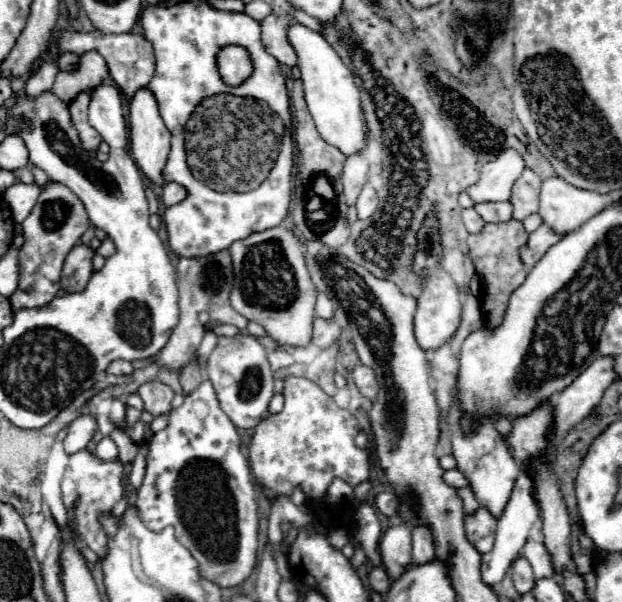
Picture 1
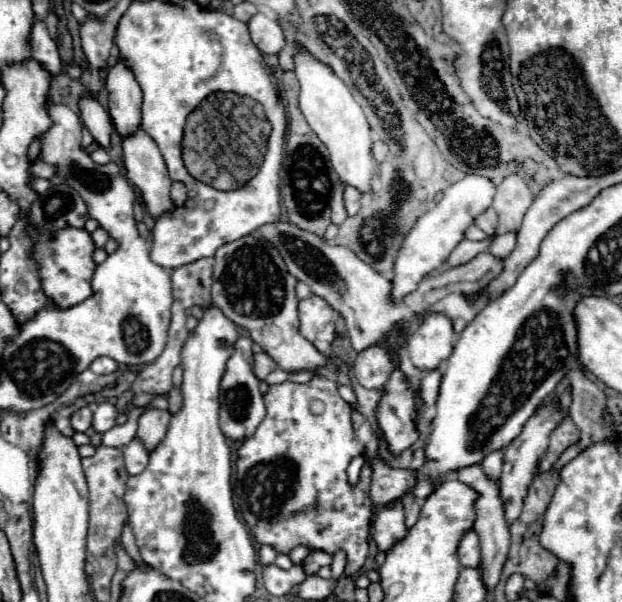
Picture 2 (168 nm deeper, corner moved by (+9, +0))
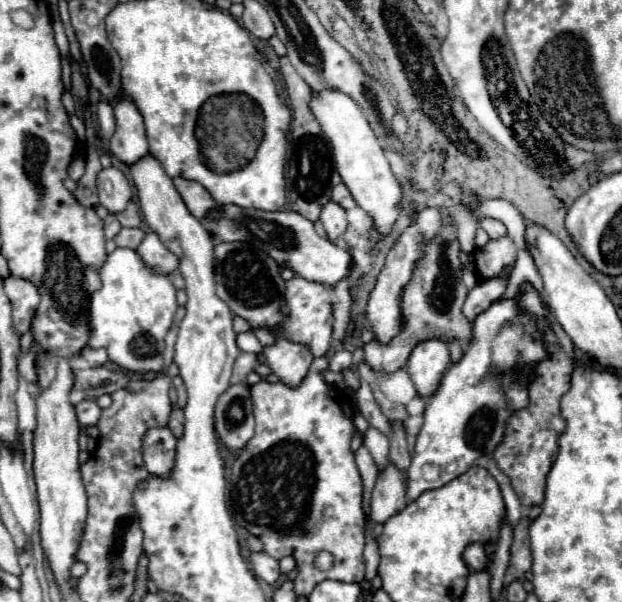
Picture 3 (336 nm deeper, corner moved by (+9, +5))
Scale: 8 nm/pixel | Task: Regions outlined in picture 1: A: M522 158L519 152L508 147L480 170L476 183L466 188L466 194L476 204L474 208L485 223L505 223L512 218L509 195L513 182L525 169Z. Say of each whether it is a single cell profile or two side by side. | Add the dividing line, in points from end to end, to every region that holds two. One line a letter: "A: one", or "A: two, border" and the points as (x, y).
A: two, border (508, 201), (484, 201), (476, 205)

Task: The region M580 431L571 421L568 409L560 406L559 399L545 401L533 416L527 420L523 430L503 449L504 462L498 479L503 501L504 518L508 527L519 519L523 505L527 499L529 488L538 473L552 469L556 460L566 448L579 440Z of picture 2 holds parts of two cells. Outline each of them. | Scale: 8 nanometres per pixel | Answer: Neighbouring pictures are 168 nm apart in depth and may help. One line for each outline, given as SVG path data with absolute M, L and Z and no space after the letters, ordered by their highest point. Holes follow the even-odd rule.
M559 399L545 401L527 420L521 433L510 442L510 445L506 446L506 449L503 449L504 462L498 481L503 501L504 518L508 527L511 527L511 524L519 519L519 515L522 513L529 488L538 475L539 462L548 450L551 433L559 426L560 422L563 422L564 418L568 417L569 411L560 406Z
M570 417L564 418L563 422L560 422L550 435L549 447L543 459L539 462L538 473L552 469L563 451L575 444L579 437L580 431L577 425L571 421Z

